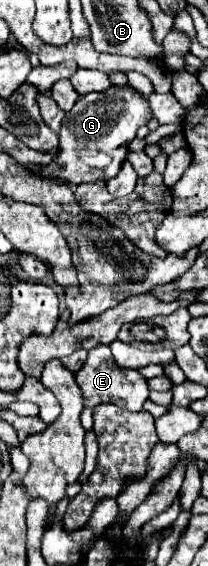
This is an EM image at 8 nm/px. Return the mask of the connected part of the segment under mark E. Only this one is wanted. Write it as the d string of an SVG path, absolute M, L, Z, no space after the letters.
M98 345L88 351L88 359L76 373L76 383L82 389L86 407L94 407L98 403L114 403L128 411L142 411L144 401L148 399L148 385L146 379L136 369L124 369L114 363L108 345Z

